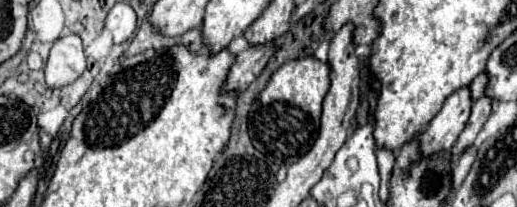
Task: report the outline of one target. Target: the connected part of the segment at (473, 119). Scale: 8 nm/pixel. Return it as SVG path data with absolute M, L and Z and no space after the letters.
M482 96L480 100L476 100L476 102L474 102L474 106L472 106L472 116L470 116L470 120L468 120L468 124L466 124L464 132L460 134L460 138L458 138L458 142L456 142L454 150L452 150L452 156L456 156L456 154L464 152L464 148L466 148L466 146L470 146L470 144L474 142L476 134L482 130L484 122L488 120L490 110L492 110L492 98Z

